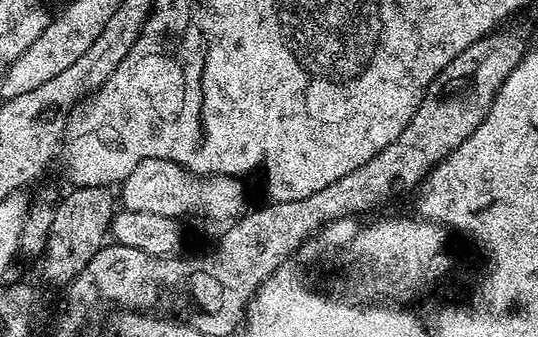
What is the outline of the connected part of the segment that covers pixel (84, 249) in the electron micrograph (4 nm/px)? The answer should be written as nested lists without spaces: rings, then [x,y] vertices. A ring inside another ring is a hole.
[[[81,185],[71,188],[70,193],[58,201],[54,208],[52,229],[48,244],[40,258],[42,277],[50,285],[65,287],[78,277],[91,262],[96,251],[106,243],[111,219],[116,212],[116,197],[107,186]]]

